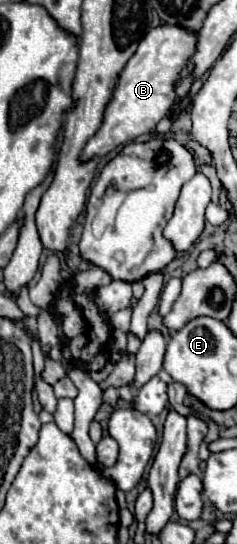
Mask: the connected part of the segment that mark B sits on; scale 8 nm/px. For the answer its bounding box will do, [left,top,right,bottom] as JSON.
[80,25,194,161]

